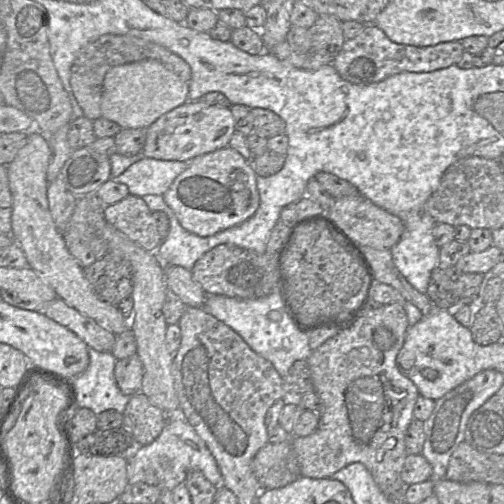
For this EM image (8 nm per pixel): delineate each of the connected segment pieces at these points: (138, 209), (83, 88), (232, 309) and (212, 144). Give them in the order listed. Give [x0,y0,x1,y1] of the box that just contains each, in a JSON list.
[[104,194,161,253],[70,34,191,121],[202,289,313,377],[142,101,235,161]]

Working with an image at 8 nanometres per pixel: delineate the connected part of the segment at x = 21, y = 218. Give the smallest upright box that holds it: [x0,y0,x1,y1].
[7,131,130,335]

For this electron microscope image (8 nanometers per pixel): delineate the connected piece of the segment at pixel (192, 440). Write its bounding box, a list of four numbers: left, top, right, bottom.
[124,414,223,491]

